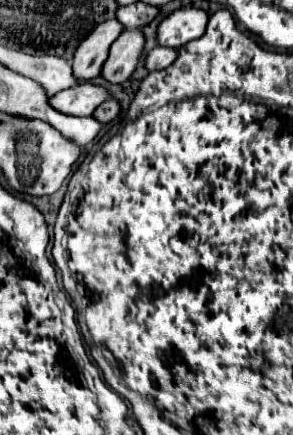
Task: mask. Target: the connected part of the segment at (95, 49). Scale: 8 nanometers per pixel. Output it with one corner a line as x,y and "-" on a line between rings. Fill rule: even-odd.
107,20
93,34
89,34
73,54
73,76
81,82
89,82
99,76
101,66
109,54
109,46
123,32
123,26
117,20

